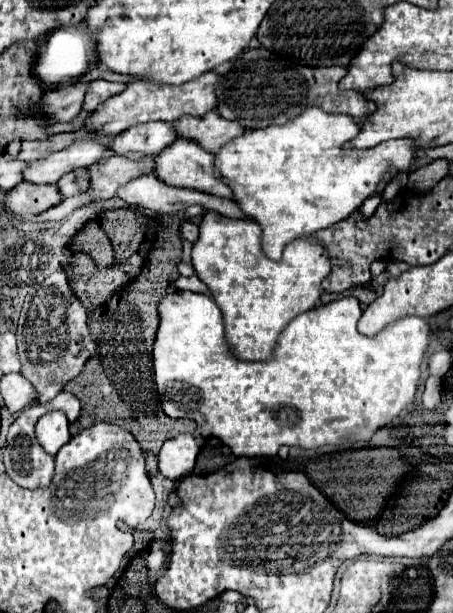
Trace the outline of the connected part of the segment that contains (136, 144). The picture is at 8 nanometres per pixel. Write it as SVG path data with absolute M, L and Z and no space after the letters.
M147 122L125 132L117 134L117 138L109 144L119 156L125 156L129 150L141 154L159 154L163 148L171 146L177 138L173 122Z

